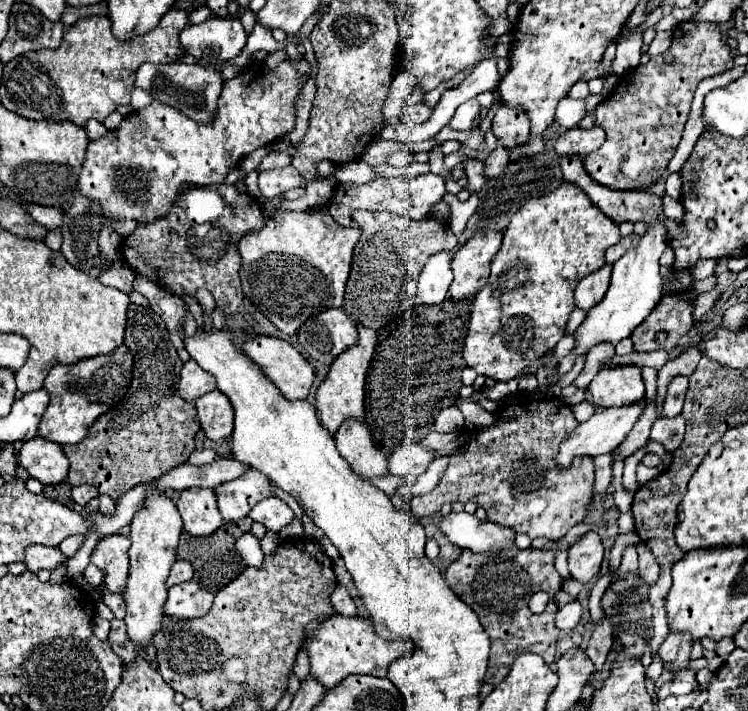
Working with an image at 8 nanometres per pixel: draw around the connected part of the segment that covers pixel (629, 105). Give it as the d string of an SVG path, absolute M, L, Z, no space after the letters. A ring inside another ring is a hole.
M679 23L673 31L669 57L651 57L647 65L625 73L619 79L623 81L619 89L599 103L595 123L605 129L607 139L595 153L583 159L587 173L597 183L619 191L641 191L657 183L681 141L697 83L731 67L731 51L723 43L715 23Z

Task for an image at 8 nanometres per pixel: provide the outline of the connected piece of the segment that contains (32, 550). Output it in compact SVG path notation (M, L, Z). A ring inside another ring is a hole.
M29 545L25 549L23 563L27 565L27 571L37 573L39 569L53 569L59 563L67 563L63 553L59 553L59 547L43 547L43 545Z

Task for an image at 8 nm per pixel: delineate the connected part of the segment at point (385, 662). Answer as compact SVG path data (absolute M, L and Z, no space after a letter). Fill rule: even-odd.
M331 615L303 641L303 649L309 655L311 677L317 679L323 687L331 689L353 673L385 677L387 667L393 659L399 659L399 657L405 657L411 653L411 643L381 639L373 631L373 625L369 619L363 619L363 617L349 619L343 615Z

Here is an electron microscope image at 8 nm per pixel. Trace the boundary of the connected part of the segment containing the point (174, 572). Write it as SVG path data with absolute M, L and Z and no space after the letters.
M175 561L173 563L173 567L171 567L171 573L169 573L169 577L167 577L167 587L173 587L173 585L177 585L177 583L185 583L185 581L189 581L193 577L193 569L191 569L191 565L187 563L187 561Z

